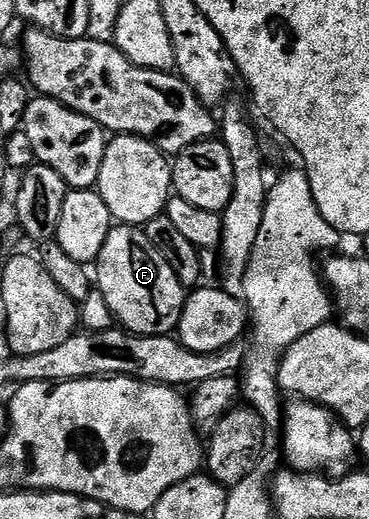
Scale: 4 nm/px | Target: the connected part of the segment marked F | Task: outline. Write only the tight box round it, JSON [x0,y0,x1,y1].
[95,224,187,337]

